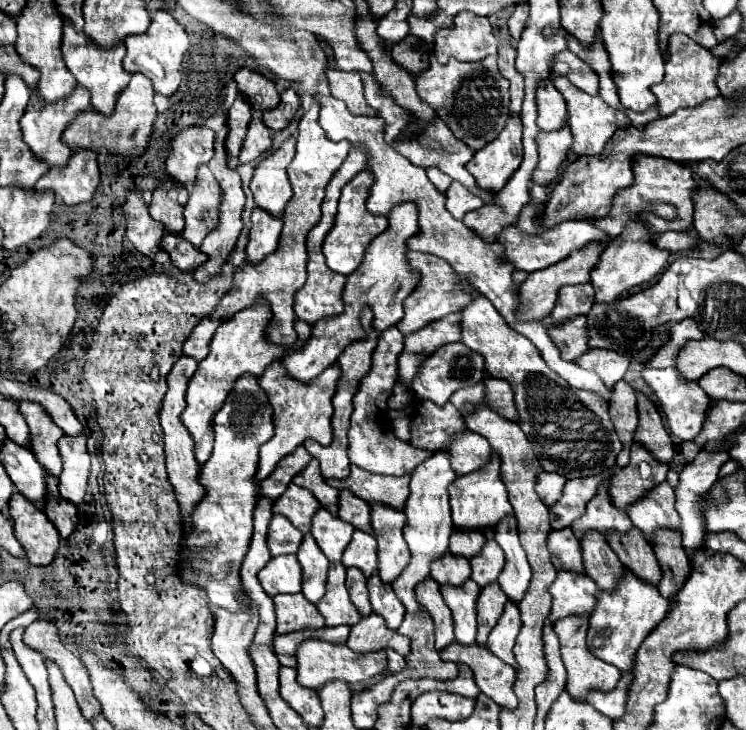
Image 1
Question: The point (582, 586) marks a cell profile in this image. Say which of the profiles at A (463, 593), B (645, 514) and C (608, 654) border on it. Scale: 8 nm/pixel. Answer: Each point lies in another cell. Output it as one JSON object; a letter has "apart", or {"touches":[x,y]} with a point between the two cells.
{"A":"apart","B":"apart","C":{"touches":[595,604]}}

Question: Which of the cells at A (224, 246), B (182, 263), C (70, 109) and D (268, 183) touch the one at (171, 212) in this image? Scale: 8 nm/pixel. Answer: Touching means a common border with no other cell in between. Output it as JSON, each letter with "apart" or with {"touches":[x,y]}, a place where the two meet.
{"A":"apart","B":{"touches":[172,233]},"C":"apart","D":"apart"}

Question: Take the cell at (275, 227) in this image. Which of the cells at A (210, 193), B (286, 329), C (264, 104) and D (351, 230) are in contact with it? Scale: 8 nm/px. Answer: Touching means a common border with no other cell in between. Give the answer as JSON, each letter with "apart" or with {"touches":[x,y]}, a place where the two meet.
{"A":"apart","B":{"touches":[275,249]},"C":"apart","D":"apart"}

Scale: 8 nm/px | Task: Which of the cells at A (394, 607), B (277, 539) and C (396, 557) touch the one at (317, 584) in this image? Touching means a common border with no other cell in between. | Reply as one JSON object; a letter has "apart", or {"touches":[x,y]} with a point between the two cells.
{"A":"apart","B":{"touches":[300,544]},"C":"apart"}

